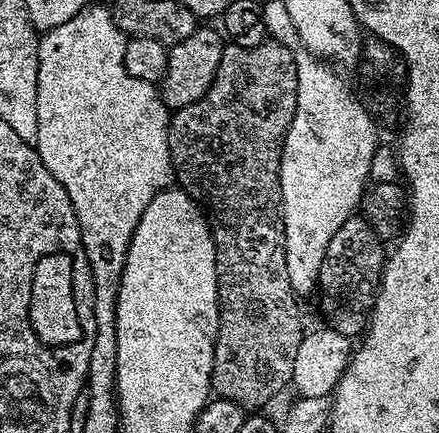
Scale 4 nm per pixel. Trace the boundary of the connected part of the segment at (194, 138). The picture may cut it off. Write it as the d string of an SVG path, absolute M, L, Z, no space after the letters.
M268 38L248 48L228 43L209 90L197 102L174 109L167 122L174 179L203 209L215 243L220 309L211 391L218 399L233 402L245 410L266 409L263 407L274 396L288 390L293 380L294 359L305 333L285 262L283 195L279 177L285 134L294 113L295 53L281 42Z

